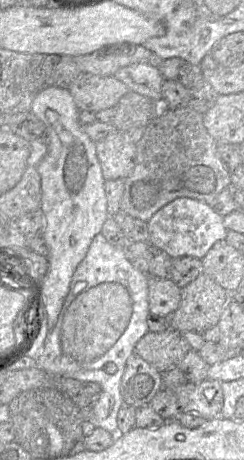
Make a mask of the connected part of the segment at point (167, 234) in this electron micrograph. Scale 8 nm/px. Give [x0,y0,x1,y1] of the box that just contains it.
[147,198,228,260]

